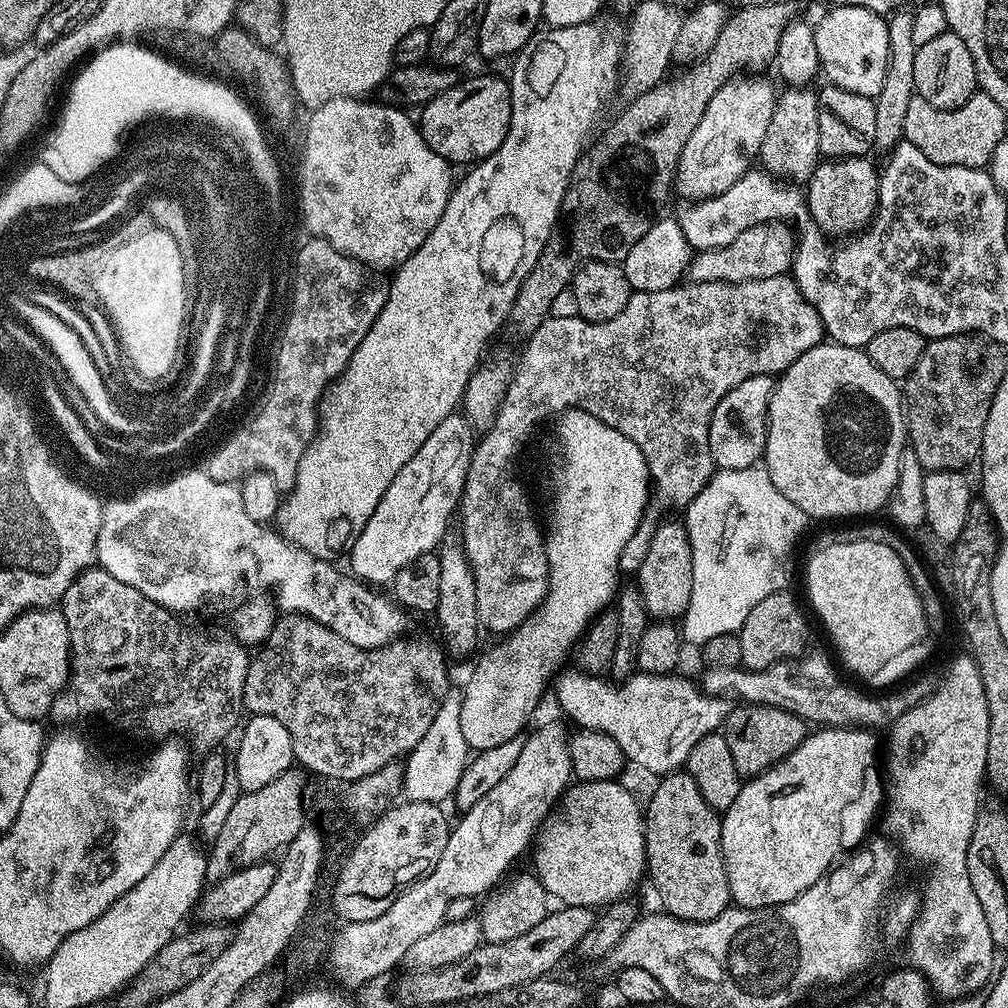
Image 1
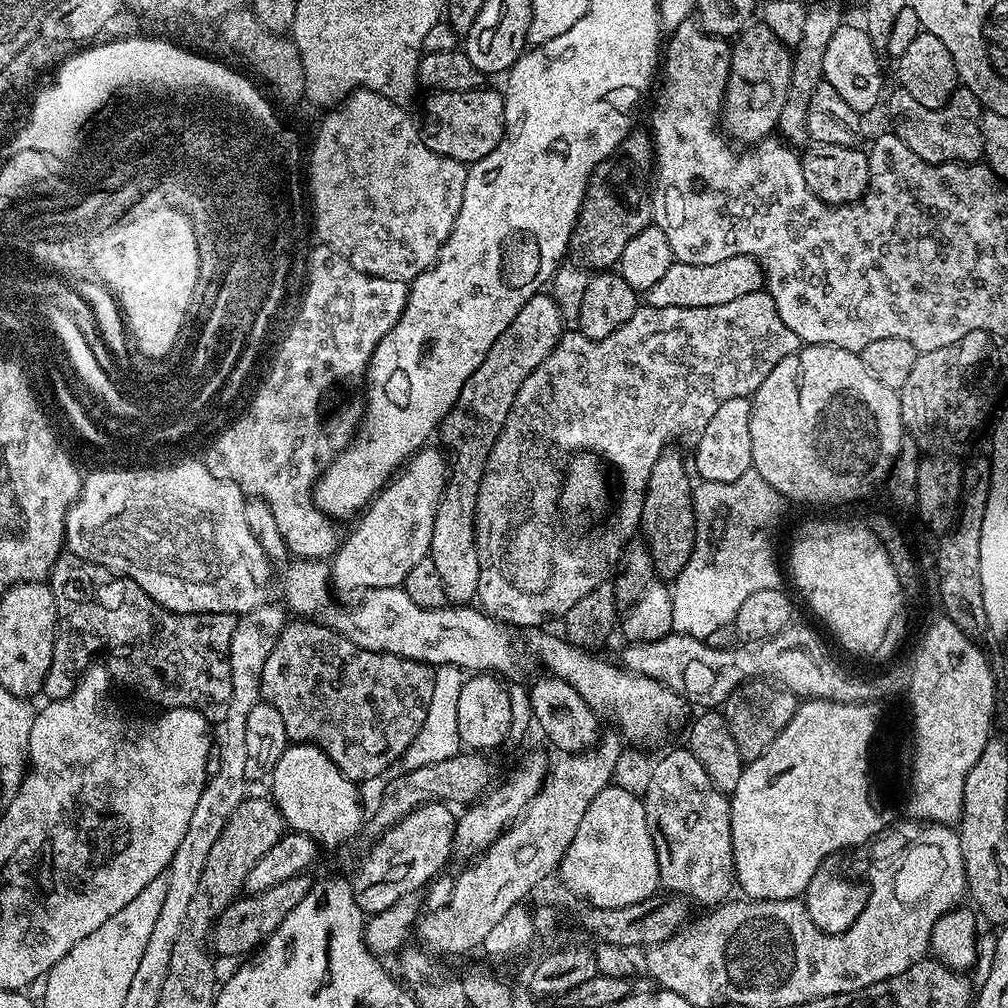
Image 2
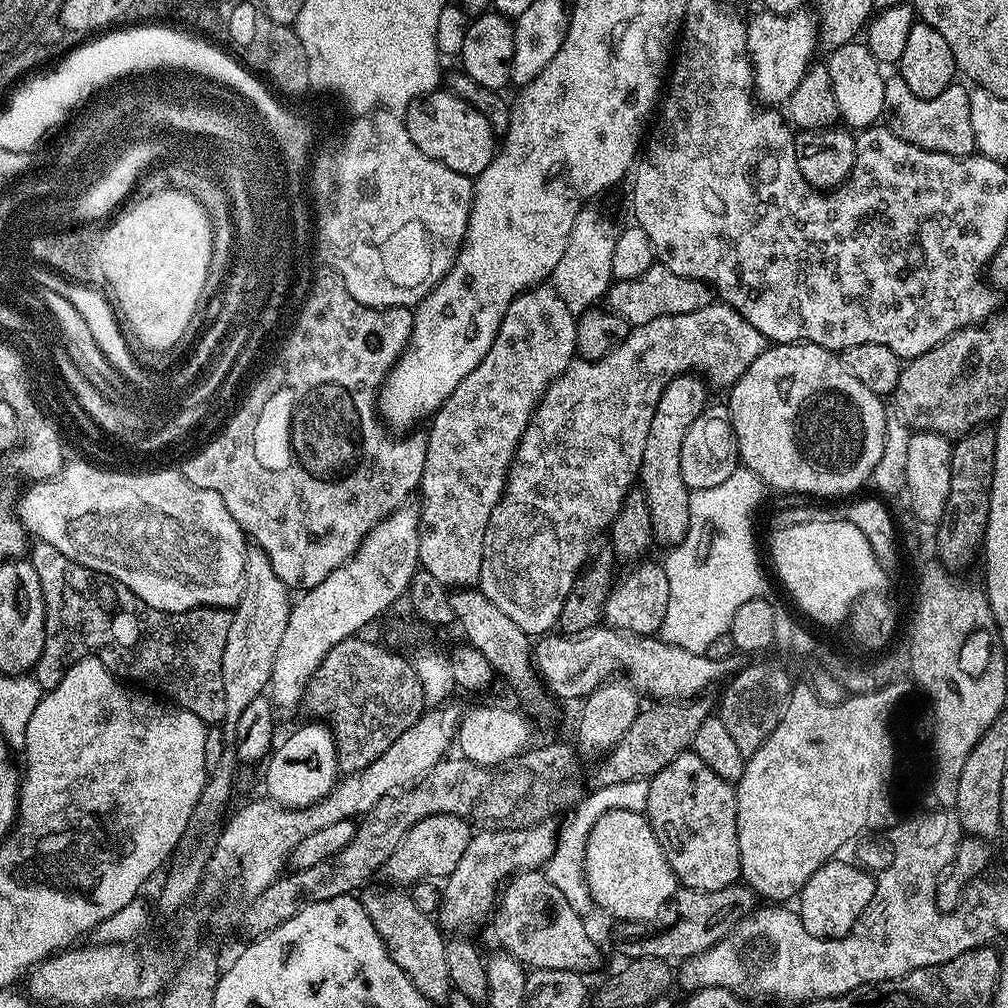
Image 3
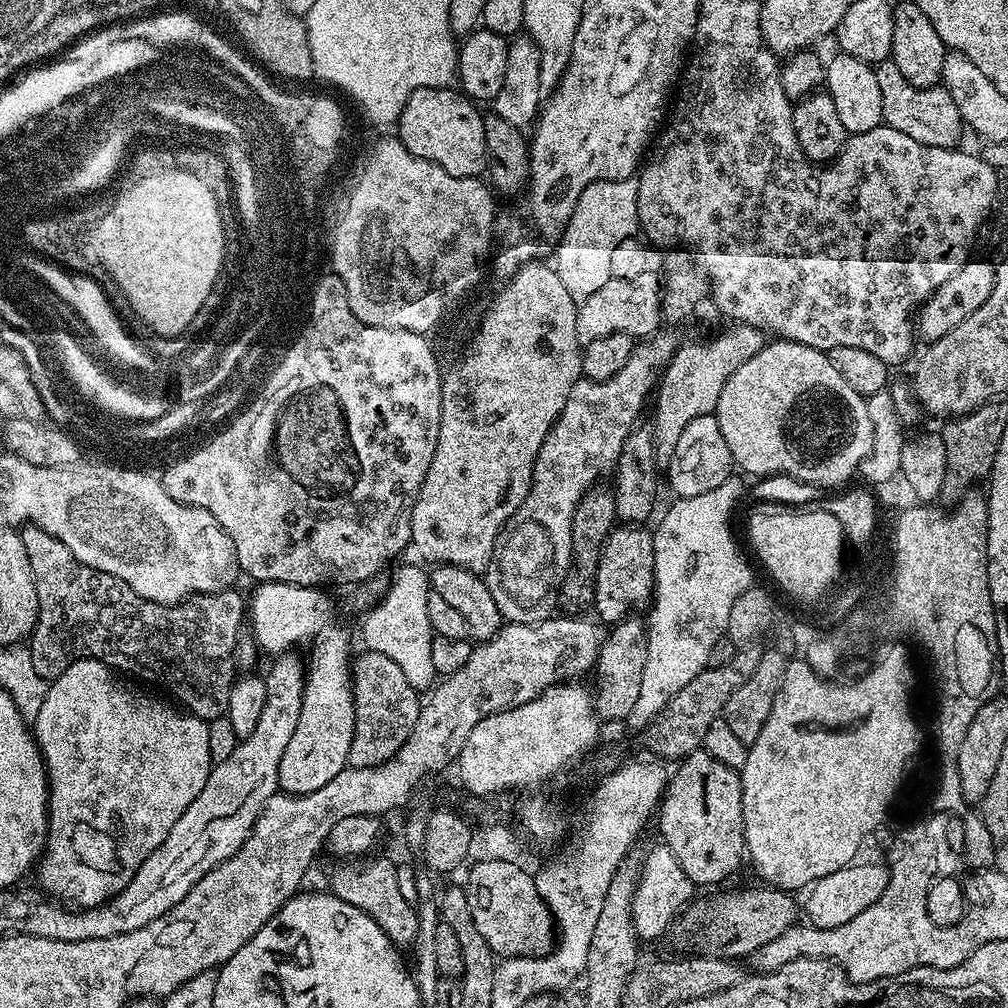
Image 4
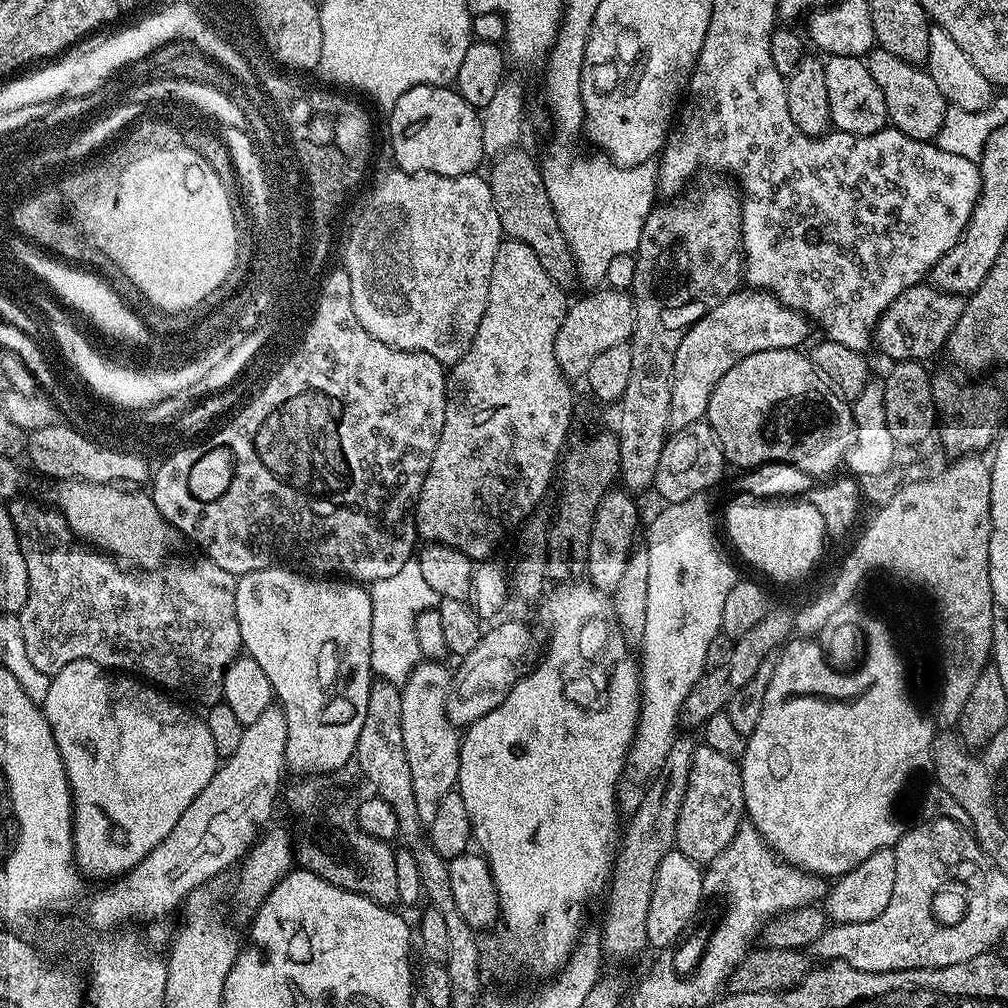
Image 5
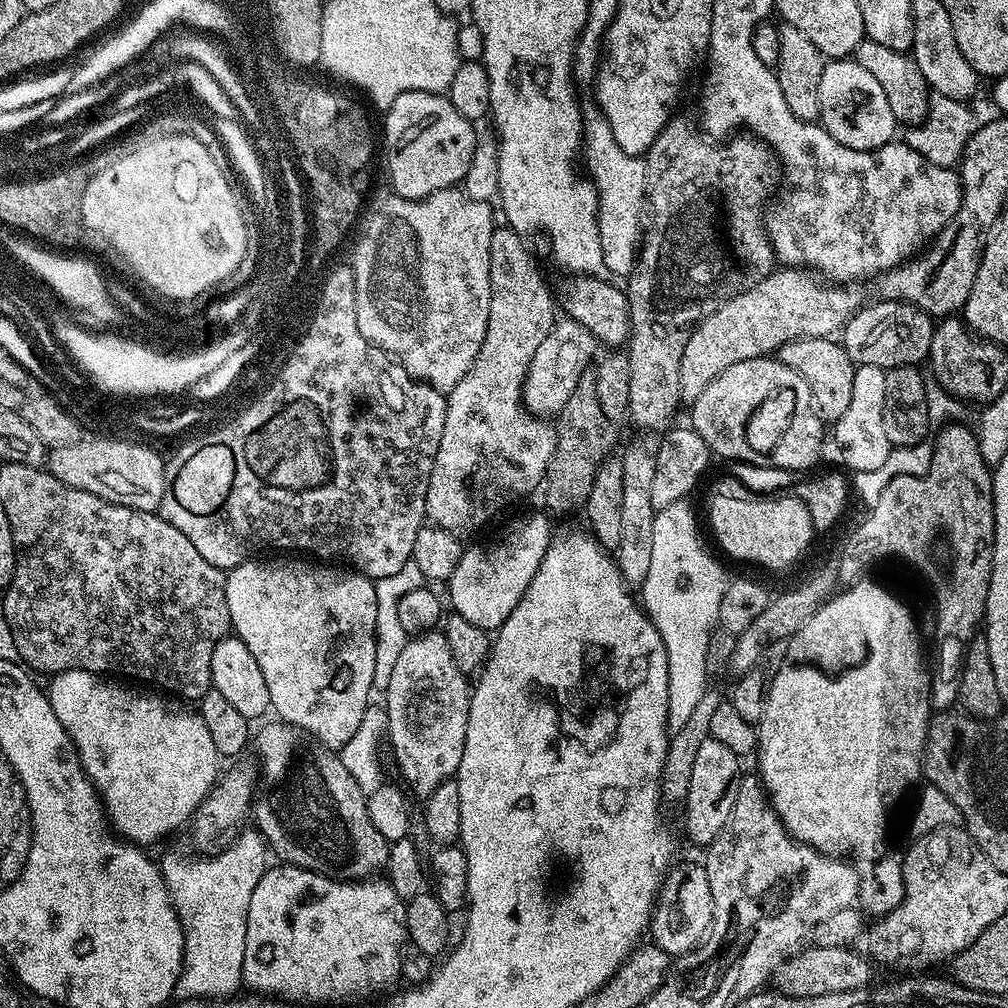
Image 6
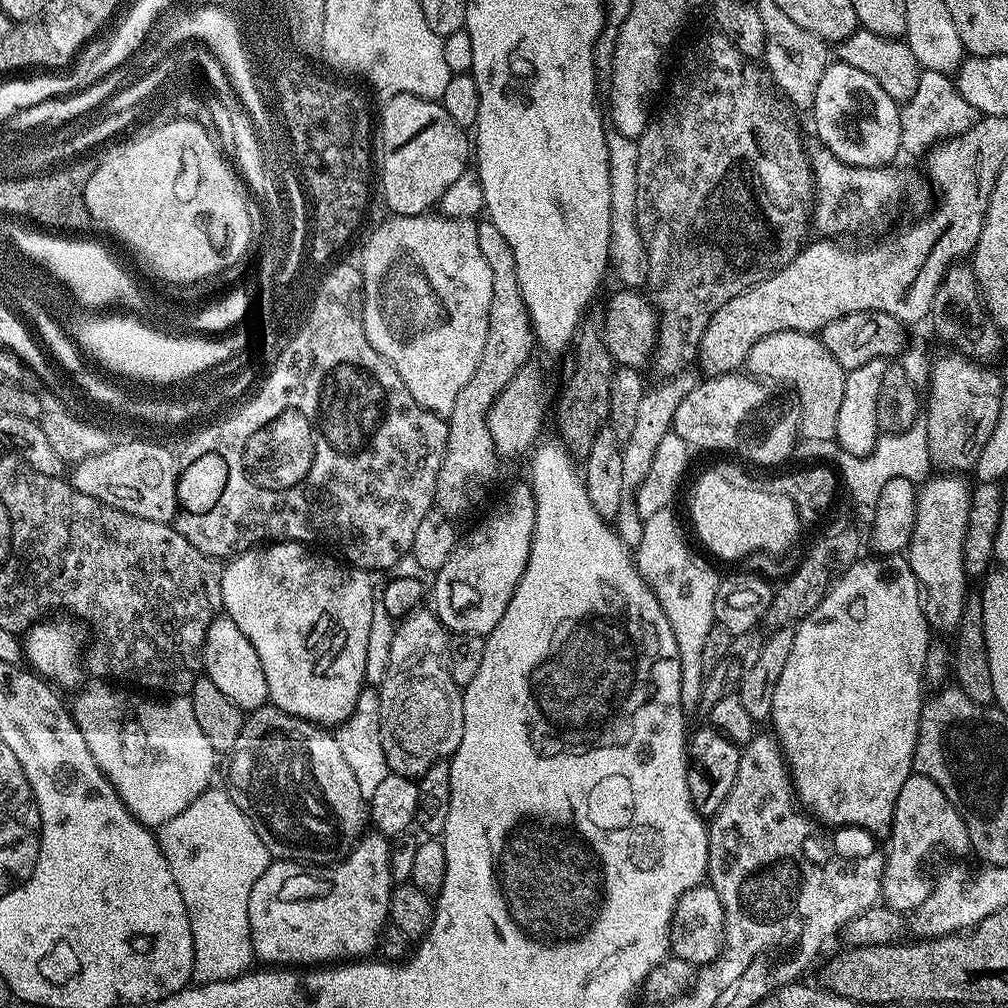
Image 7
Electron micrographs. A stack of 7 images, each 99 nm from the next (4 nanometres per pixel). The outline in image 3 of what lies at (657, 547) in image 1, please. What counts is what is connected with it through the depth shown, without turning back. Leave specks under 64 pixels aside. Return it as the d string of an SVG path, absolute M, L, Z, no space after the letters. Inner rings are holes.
M696 374L676 376L666 386L654 410L654 418L650 418L650 434L642 450L638 482L650 506L652 535L659 543L661 540L667 546L679 545L690 526L690 490L682 478L682 438L686 438L686 430L694 426L694 418L702 415L710 404L709 385L699 378Z

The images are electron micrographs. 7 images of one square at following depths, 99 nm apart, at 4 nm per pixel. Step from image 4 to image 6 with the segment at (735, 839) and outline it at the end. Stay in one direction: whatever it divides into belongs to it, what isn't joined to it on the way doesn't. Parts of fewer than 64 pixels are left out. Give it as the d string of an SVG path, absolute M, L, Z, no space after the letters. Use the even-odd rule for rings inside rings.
M709 738L702 742L702 746L698 746L694 770L690 773L688 799L682 805L684 828L694 843L701 846L712 844L714 838L718 838L722 826L726 826L726 818L730 818L730 810L734 810L734 798L742 779L740 764L741 757L736 756L734 750L722 746L722 742Z

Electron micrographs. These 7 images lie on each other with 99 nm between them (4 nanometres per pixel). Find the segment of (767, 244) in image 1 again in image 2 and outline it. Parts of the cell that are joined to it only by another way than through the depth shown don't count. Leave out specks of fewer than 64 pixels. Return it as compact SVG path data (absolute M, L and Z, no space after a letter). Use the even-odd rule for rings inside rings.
M727 256L725 260L682 264L674 262L654 286L646 292L647 303L653 308L666 306L716 306L730 302L735 296L757 291L762 284L760 264L753 256Z

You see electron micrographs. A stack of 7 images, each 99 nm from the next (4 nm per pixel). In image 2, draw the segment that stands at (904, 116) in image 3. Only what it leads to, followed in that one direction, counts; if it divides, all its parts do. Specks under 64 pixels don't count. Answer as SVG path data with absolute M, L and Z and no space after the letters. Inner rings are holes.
M960 86L952 93L947 104L939 108L922 106L918 98L910 93L897 90L892 100L896 103L895 135L900 137L918 158L928 164L971 164L979 161L984 154L984 125L980 97L971 87Z

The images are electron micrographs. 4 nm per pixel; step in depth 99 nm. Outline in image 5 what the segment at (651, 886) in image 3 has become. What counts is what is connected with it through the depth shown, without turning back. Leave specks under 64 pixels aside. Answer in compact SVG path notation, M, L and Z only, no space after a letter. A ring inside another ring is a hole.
M679 850L670 851L666 854L666 858L662 858L662 866L658 866L654 894L650 898L650 910L646 918L646 934L653 949L656 947L656 950L663 950L673 947L685 935L684 927L697 919L704 904L703 881L701 865L686 858L686 854L682 854Z

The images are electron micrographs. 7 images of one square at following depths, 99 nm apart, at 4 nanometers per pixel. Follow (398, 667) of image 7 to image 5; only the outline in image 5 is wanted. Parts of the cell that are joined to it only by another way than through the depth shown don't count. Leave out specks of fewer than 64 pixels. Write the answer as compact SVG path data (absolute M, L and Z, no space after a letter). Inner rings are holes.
M422 660L416 665L407 681L401 687L402 698L402 738L406 749L406 762L410 762L410 782L414 782L414 802L418 806L418 818L424 825L434 822L442 798L457 787L458 766L460 765L460 734L457 727L449 722L447 716L448 694L451 692L452 672L441 661Z

